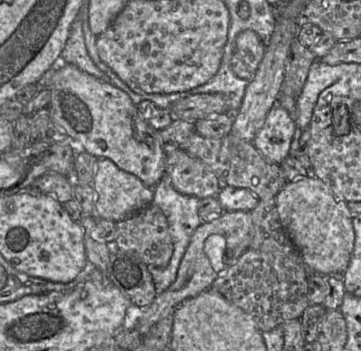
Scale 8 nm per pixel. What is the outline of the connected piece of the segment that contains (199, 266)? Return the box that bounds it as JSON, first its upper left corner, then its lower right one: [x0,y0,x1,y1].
[135,211,253,335]

